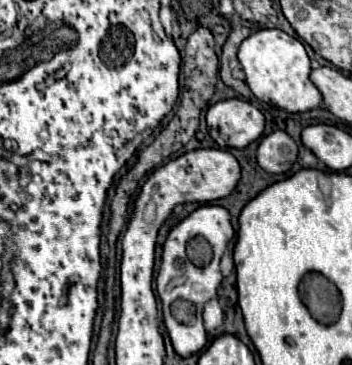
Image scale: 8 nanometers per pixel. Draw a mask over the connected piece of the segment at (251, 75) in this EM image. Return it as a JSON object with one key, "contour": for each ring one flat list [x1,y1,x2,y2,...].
{"contour":[[260,29,242,41,238,59,246,73,246,83,250,91,260,101,270,101,288,113,306,113,322,105,320,91,308,79,310,57,300,39,280,29]]}

